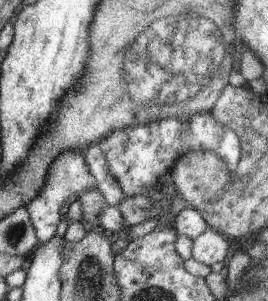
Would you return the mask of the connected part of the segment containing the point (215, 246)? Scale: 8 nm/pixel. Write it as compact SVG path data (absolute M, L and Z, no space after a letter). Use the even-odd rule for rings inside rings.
M208 227L192 240L191 258L208 266L226 262L227 245L228 241L223 235Z

